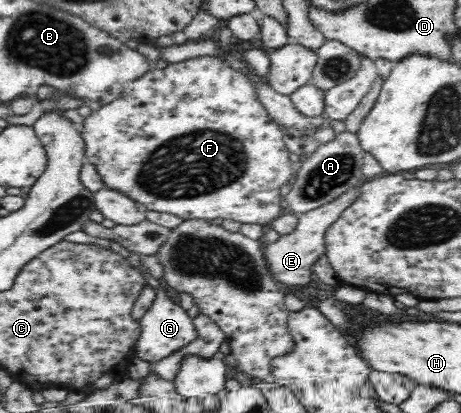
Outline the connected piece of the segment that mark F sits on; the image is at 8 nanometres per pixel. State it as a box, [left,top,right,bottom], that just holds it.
[80,56,294,227]

